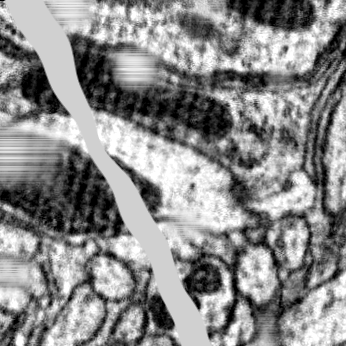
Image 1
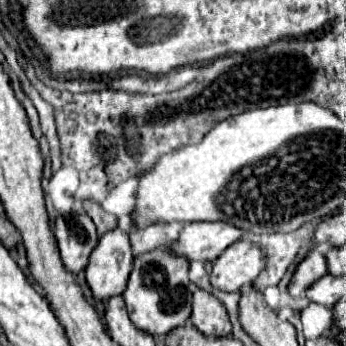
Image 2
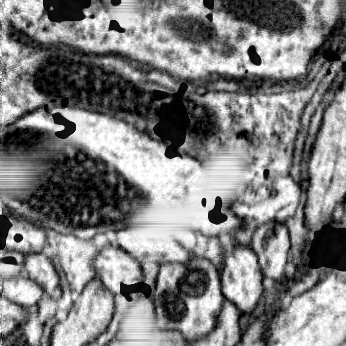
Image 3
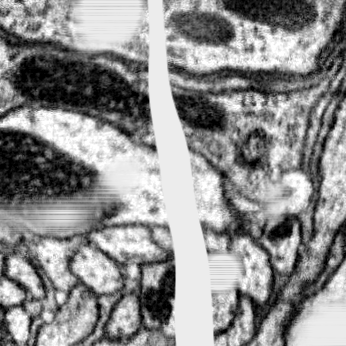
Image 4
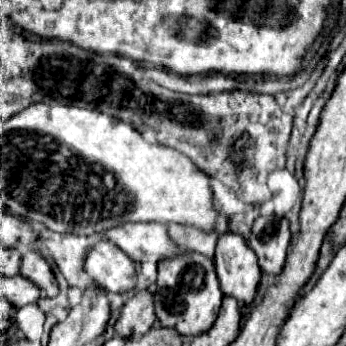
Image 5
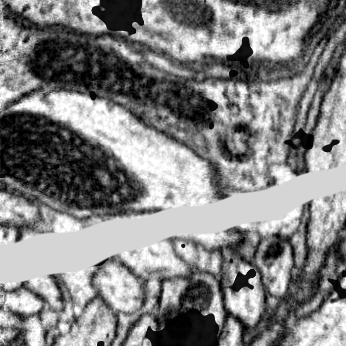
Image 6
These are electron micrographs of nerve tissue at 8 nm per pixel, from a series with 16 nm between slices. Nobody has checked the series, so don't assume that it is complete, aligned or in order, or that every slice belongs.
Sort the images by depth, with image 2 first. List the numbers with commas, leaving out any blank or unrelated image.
2, 5, 4, 6, 3, 1

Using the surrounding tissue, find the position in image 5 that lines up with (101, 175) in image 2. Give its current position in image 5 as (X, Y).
(244, 175)

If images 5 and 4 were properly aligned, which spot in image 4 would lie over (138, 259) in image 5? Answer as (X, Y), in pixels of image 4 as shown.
(120, 261)

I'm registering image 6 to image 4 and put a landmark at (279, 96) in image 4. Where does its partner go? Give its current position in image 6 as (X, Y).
(262, 87)

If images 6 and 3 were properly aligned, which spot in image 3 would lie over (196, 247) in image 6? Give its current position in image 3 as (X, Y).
(193, 233)

